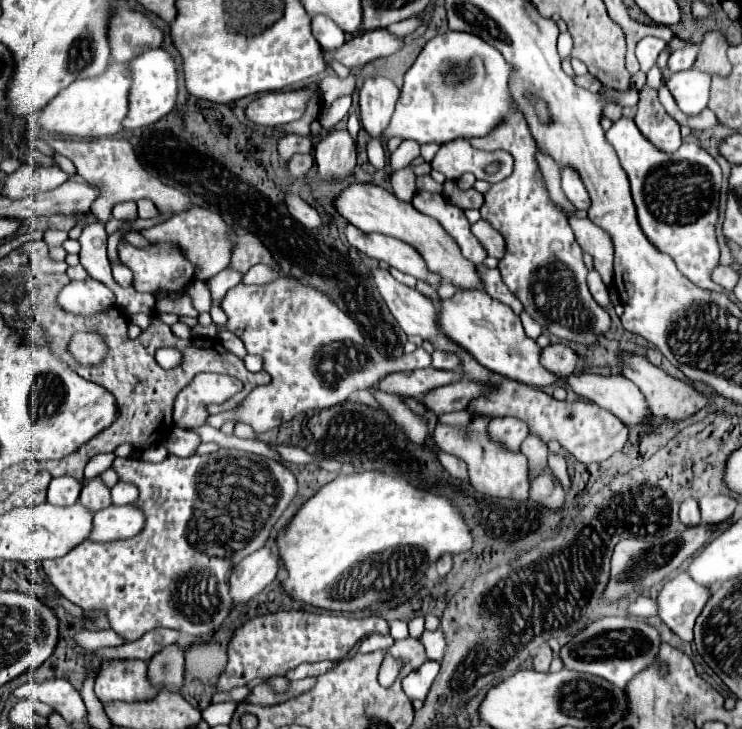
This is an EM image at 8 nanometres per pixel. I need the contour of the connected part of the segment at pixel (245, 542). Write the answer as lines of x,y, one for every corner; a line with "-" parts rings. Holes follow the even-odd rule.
223,449
187,459
169,455
161,463
117,457
113,469
119,473
121,481
129,481
139,489
139,501
135,505
147,519
143,531
125,541
85,541
73,547
65,557
45,561
43,569
49,581
65,599
81,609
103,611
111,629
127,641
135,641
155,627
177,629
191,637
203,637
217,631
233,609
227,583
235,567
233,559
235,555
249,555
267,543
271,527
295,497
295,475
281,463
239,449
-
179,577
181,583
185,583
185,593
177,591

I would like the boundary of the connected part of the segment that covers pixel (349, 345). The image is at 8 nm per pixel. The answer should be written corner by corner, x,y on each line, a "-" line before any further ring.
275,281
269,285
237,285
229,289
221,301
223,311
229,317
225,329
235,333
245,343
245,349
249,353
257,353
263,357
265,371
271,375
271,385
261,385
253,389
245,397
245,401
233,411
209,415
207,425
217,429
227,419
233,419
239,423
249,423
255,429
255,433
265,433
293,419
301,411
337,405
345,401
353,391
377,385
377,381
381,381
381,377
389,373
415,371
431,365
431,355
423,347
417,347
413,353
407,353
399,359
383,359
373,347
365,345
365,339
351,317
347,317
327,295
311,287
305,287
299,281

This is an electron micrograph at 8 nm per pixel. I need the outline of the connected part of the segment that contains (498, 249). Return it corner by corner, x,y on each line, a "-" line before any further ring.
479,219
477,223
471,225
471,231
473,235
483,243
483,247
487,249
487,253
491,257
497,257
501,259
505,255
505,239
501,237
501,233
497,233
487,221

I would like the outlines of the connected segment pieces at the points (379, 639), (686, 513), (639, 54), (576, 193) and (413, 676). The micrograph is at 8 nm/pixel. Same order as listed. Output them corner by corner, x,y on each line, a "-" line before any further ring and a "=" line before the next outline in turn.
372,634
361,641
359,653
373,653
373,651
377,651
377,649
385,649
385,658
392,657
387,650
393,643
394,639
391,636
385,637
379,634
=
689,497
689,499
685,499
681,503
681,507
679,507
679,519
687,527
701,523
701,519
699,519
699,505
697,505
697,501
693,497
=
653,36
643,37
637,43
635,55
639,59
639,63
641,63
641,71
643,73
647,73
653,67
653,63
657,61
659,53
663,51
663,47
666,47
666,45
665,41
661,41
661,39
=
561,165
561,189
567,195
567,199
577,207
577,209
589,209
591,199
585,189
585,183
581,181
581,175
571,167
571,165
=
425,661
419,669
415,669
413,673
409,673
403,679
403,691
411,699
425,699
437,673
439,673
439,663
437,661

